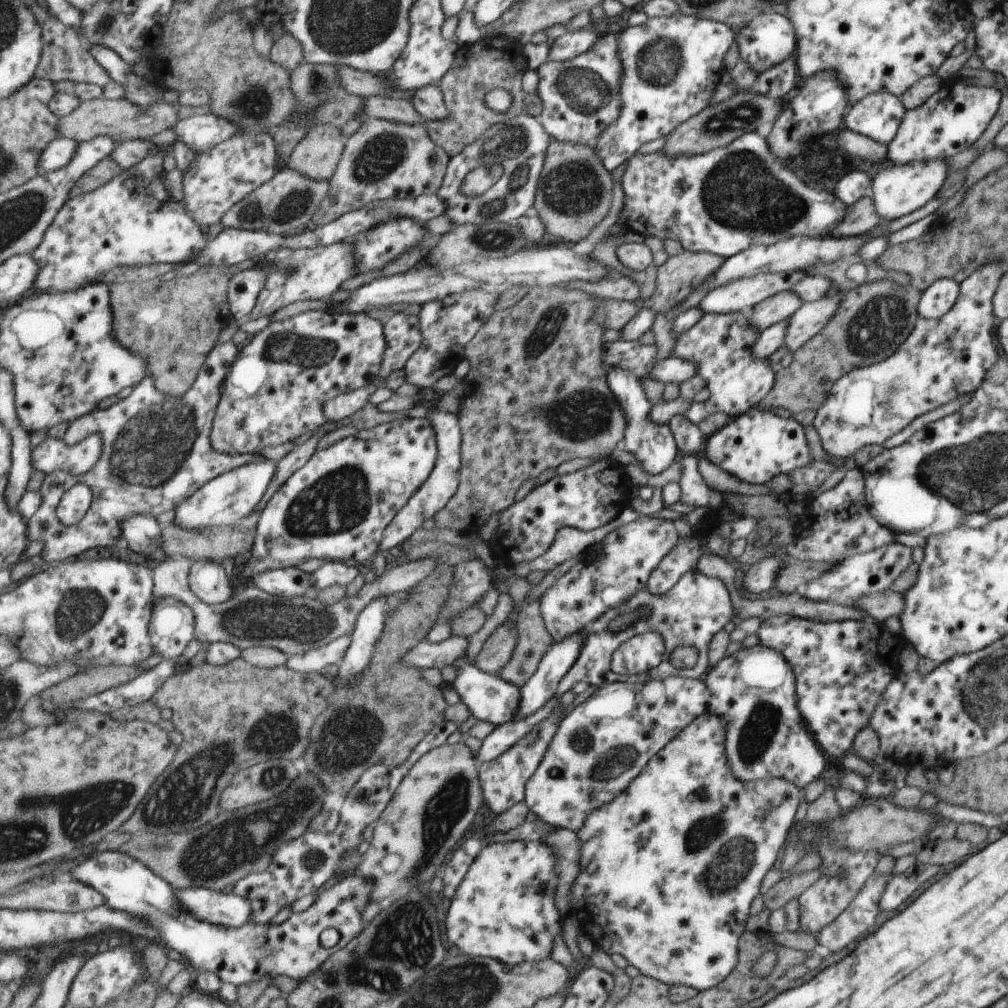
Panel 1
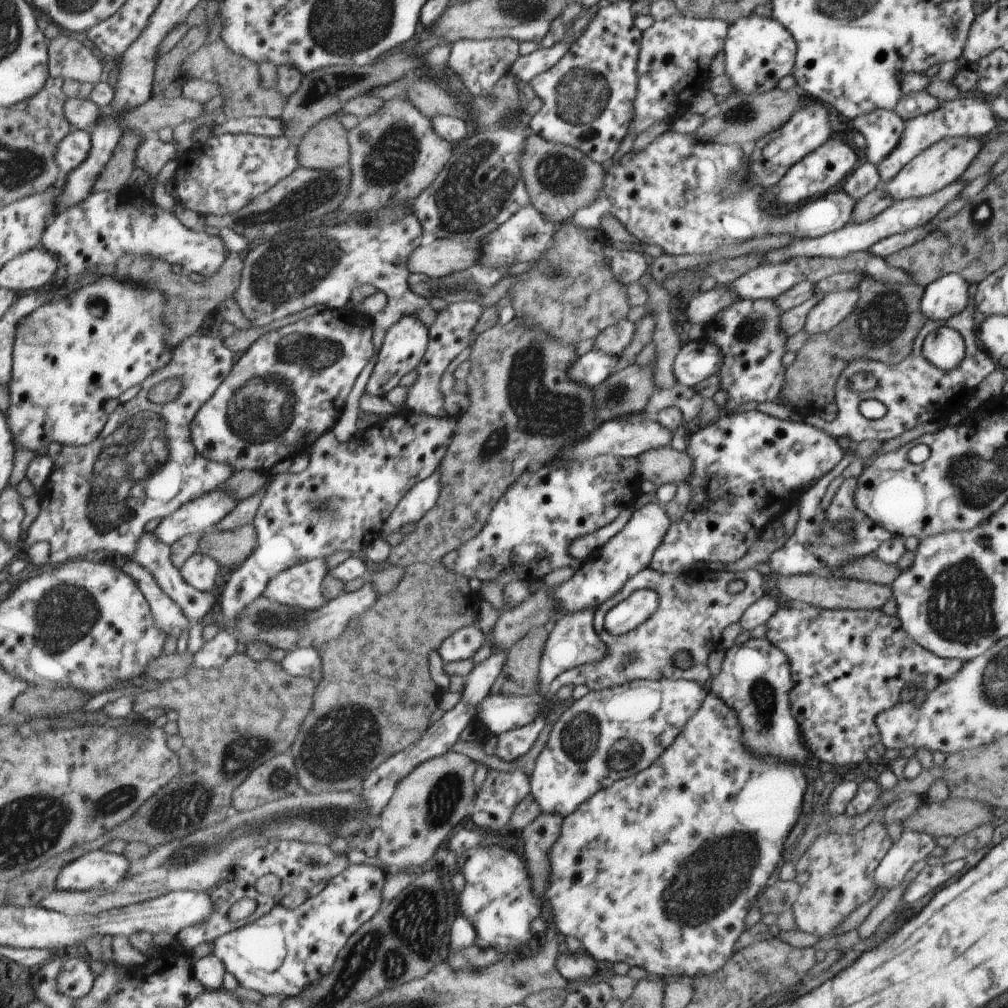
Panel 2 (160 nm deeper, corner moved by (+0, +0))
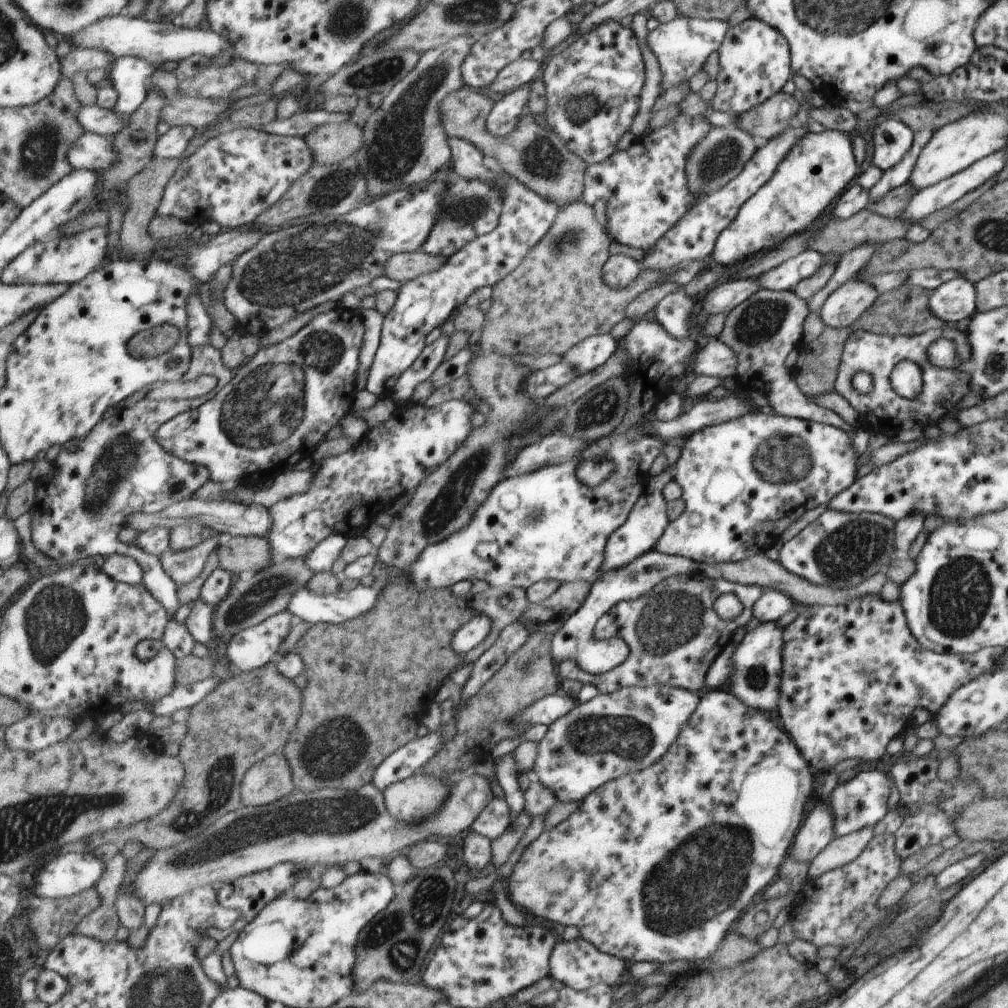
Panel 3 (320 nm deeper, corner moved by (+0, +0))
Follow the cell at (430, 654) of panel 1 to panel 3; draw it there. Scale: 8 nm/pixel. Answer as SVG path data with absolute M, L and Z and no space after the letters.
M481 613L465 623L454 635L452 647L461 654L467 654L477 644L481 644L492 631L492 620L488 614Z

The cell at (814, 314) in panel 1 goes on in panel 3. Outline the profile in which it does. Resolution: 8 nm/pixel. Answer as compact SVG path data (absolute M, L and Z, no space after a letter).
M849 279L826 296L818 314L824 326L848 327L874 303L878 294L871 283Z

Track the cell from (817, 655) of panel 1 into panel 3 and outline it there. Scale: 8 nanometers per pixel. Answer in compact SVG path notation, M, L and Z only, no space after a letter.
M863 595L851 599L849 602L842 605L817 605L813 606L811 612L801 612L797 617L784 628L785 631L785 676L780 676L781 685L781 704L777 704L777 714L781 718L781 724L783 728L789 732L789 736L797 744L797 748L800 749L804 760L808 761L810 765L815 768L825 768L829 771L829 768L833 768L837 762L841 760L849 760L849 758L861 758L861 760L873 760L873 758L879 758L883 752L885 752L885 746L887 742L897 736L905 726L907 722L911 720L911 710L915 710L917 706L919 708L925 708L931 714L932 717L938 714L942 705L949 700L952 696L952 692L957 691L963 687L964 684L969 683L973 679L977 679L983 675L984 672L991 671L995 664L1000 660L1004 647L984 648L971 655L953 655L950 653L936 653L930 649L926 649L922 646L911 633L908 628L907 620L905 618L904 609L898 601L886 602L877 595Z

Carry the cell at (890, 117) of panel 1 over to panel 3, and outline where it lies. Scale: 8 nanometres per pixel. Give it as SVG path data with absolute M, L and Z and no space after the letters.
M892 116L872 128L873 157L871 162L881 172L890 169L904 158L913 144L913 130Z

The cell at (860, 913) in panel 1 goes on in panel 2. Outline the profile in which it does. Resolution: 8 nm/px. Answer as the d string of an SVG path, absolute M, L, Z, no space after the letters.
M903 828L877 868L880 887L895 888L907 870L928 856L934 846L935 838L929 833Z

